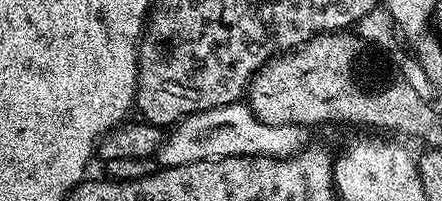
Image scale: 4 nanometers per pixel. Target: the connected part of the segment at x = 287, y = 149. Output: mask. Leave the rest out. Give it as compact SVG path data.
M236 101L223 107L215 107L198 113L188 113L164 134L164 141L157 149L155 161L158 166L170 169L183 167L187 163L218 161L228 157L290 157L300 152L308 144L308 130L301 125L263 123L251 111L248 103Z

